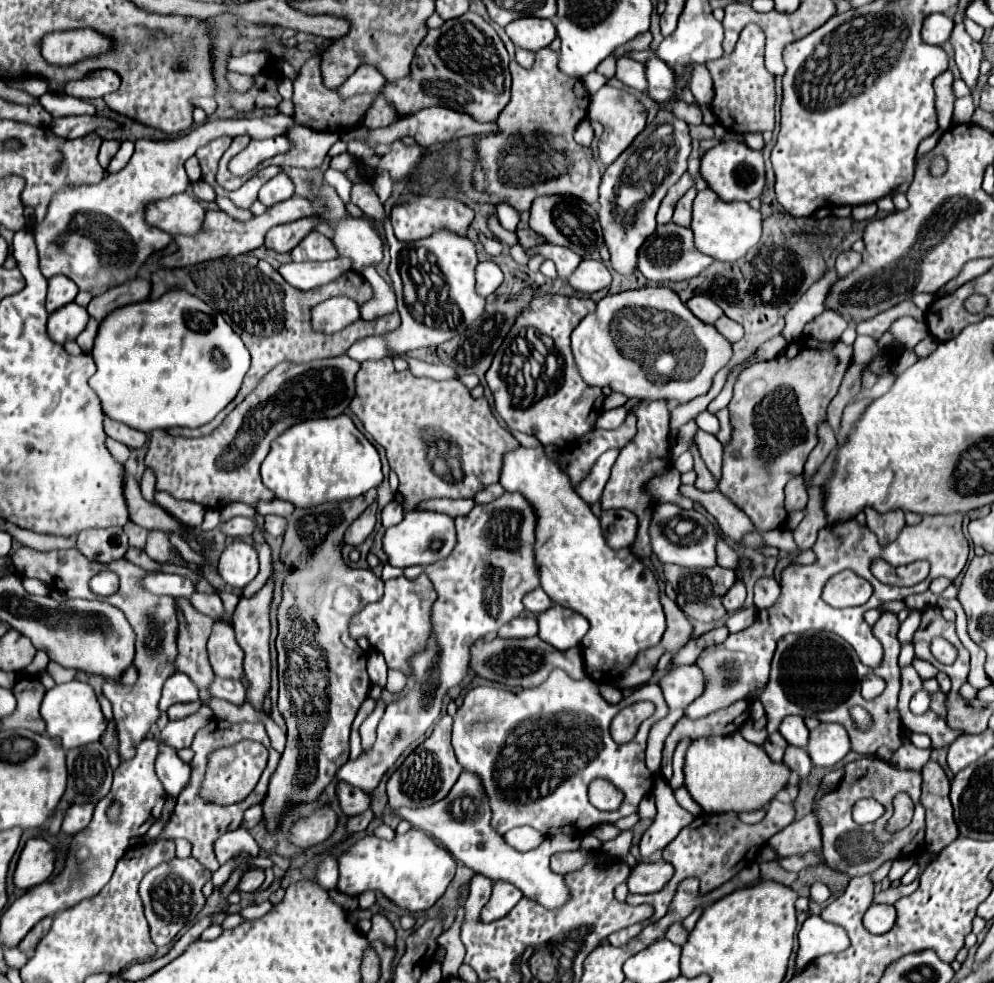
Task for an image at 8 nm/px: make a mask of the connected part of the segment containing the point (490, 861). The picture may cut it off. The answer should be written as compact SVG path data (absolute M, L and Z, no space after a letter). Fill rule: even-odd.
M462 772L458 782L452 786L450 794L426 808L394 808L394 816L408 820L414 828L424 830L426 834L440 840L450 852L464 862L468 868L472 868L476 874L482 874L494 882L506 880L514 884L522 894L538 904L542 904L548 910L562 908L570 900L570 888L566 888L566 880L562 874L554 874L548 866L548 860L554 852L560 850L578 850L580 838L570 838L566 834L558 834L556 838L546 838L538 848L530 852L518 852L510 848L504 838L492 830L490 826L490 806L488 796L482 790L482 784L478 778L470 772Z

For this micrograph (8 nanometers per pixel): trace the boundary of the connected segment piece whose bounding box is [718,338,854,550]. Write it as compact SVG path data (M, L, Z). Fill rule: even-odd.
M806 338L800 348L800 340L788 344L788 348L766 362L758 362L744 370L736 384L734 384L734 396L728 404L730 410L730 424L732 424L732 440L724 446L724 464L722 464L722 478L718 480L718 490L730 498L754 524L754 532L746 532L740 544L750 550L760 550L766 546L762 532L780 528L788 514L784 510L784 486L788 480L796 478L804 470L804 462L812 448L818 444L818 424L826 420L826 408L830 400L836 396L838 386L842 382L842 376L846 368L852 362L854 346L844 344L842 340L814 340ZM800 416L806 426L806 432L800 432Z

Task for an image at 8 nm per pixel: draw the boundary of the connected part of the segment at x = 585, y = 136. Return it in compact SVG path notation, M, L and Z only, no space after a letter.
M582 121L578 126L576 126L576 132L574 132L574 140L588 146L594 138L594 132L592 132L592 127L588 121Z

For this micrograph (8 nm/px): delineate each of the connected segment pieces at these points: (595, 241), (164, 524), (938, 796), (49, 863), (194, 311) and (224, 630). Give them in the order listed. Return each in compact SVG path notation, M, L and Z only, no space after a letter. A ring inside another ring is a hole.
M552 194L552 196L536 198L530 208L530 228L536 234L544 236L546 242L566 246L582 256L590 256L592 252L598 252L600 246L604 244L596 206L590 202L582 202L582 198L570 198L568 194L558 194L558 196Z
M126 474L126 486L124 496L130 510L130 520L142 528L154 528L154 530L166 530L166 532L180 532L178 520L172 518L164 508L158 504L150 504L140 496L138 482Z
M926 762L922 766L922 806L926 808L926 848L930 854L938 854L954 838L958 828L952 818L952 806L948 798L950 782L938 762Z
M30 838L20 852L18 866L14 870L14 884L22 890L30 890L46 882L56 868L56 850L44 838Z
M170 290L158 300L136 302L110 312L100 322L92 358L98 370L88 380L88 386L98 394L104 414L146 434L156 428L198 428L210 422L236 396L250 366L244 342L226 324L222 314L184 290Z
M214 622L212 634L208 640L208 654L212 670L222 678L236 678L246 686L242 674L242 658L244 652L234 638L234 630L230 624Z

